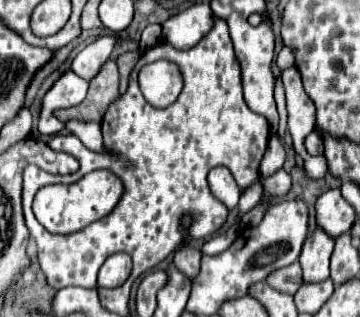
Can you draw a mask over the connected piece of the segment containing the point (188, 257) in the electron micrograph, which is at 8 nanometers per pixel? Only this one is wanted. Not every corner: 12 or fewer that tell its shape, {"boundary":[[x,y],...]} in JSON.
{"boundary":[[188,239],[174,253],[174,265],[194,279],[200,251]]}

